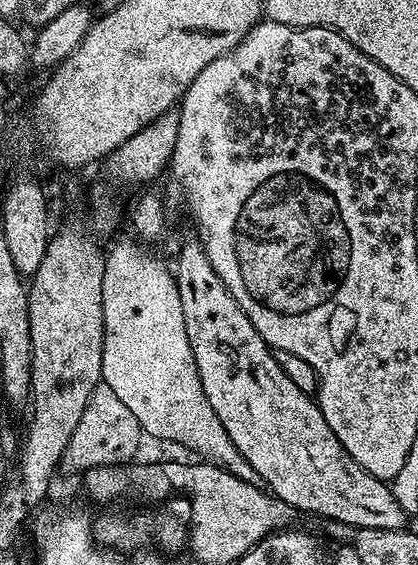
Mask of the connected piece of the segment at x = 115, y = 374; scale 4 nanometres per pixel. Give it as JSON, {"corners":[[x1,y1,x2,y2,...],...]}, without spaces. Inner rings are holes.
{"corners":[[137,239,134,240,122,240,114,249,106,252,102,287,102,384,130,409,143,435,176,442,196,452,198,458,211,467,245,465,246,459,237,450,204,395,204,386,196,370,196,358,192,354,192,346,188,346,188,330,184,330,184,306,180,306,180,290,175,273,171,269,169,272,160,261,154,260,153,254,145,252,141,248,143,245]]}

